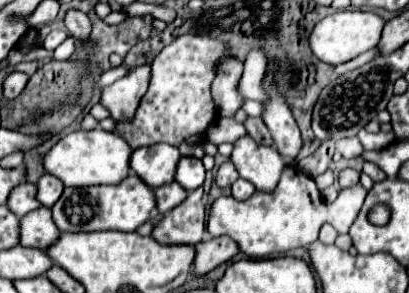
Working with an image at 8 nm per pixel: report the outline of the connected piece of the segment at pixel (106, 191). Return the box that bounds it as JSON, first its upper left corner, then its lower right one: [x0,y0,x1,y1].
[53,174,155,232]

